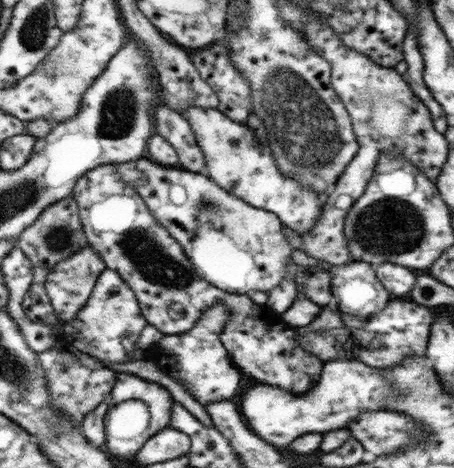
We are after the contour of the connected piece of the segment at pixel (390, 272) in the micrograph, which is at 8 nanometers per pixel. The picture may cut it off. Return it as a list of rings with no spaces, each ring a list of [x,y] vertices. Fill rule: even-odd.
[[[390,262],[379,263],[374,268],[379,281],[393,298],[408,298],[409,293],[412,293],[415,279],[418,276],[417,271]]]

